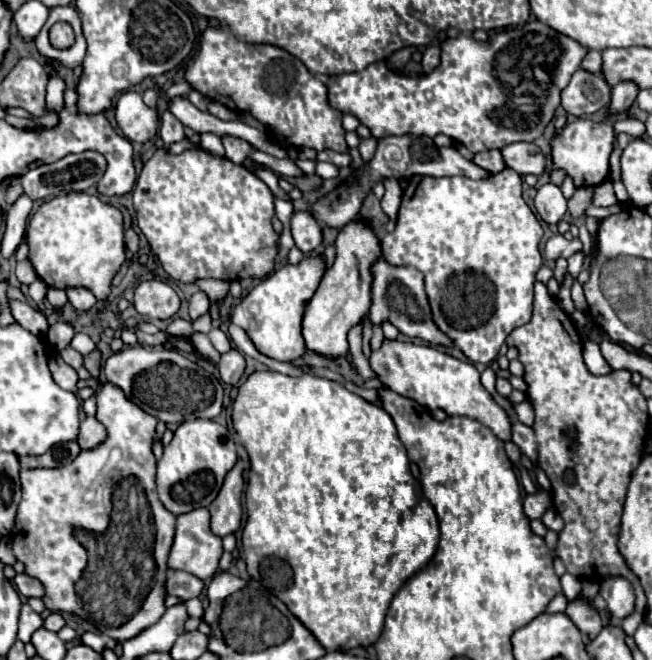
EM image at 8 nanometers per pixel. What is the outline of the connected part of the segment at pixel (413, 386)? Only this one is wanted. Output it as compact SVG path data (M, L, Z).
M386 340L378 350L372 350L370 368L376 372L378 380L396 394L416 400L418 404L436 410L446 410L448 416L468 416L482 424L486 424L494 436L502 442L510 440L510 418L508 414L494 402L494 398L486 392L480 382L480 372L472 362L462 362L450 354L434 350L430 346L418 346L414 342Z

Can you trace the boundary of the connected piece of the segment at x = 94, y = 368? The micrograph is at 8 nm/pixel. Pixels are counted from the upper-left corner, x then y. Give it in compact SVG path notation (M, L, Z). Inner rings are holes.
M94 350L88 356L84 356L84 368L90 372L92 378L100 376L100 352L98 350Z

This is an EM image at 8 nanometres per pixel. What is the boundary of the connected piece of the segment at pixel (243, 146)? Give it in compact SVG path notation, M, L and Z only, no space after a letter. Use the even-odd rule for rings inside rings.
M222 136L222 144L226 148L226 158L232 160L234 164L242 164L244 158L254 150L252 144L248 144L242 138L234 138L234 136Z

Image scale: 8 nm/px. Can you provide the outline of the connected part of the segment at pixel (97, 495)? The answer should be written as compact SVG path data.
M104 382L96 392L96 404L98 404L96 420L106 428L108 434L104 442L100 442L92 450L82 450L68 466L20 470L22 500L18 504L10 540L16 560L26 566L26 574L36 578L44 586L42 602L46 604L46 608L52 612L72 612L76 616L84 616L84 610L78 604L78 596L74 594L74 582L82 576L82 570L86 568L86 550L82 544L78 544L72 530L76 526L82 526L90 532L104 532L110 523L114 484L122 476L134 474L142 482L146 498L152 508L155 527L153 556L157 571L154 586L142 601L142 606L138 614L134 614L134 618L130 618L120 627L98 627L110 638L124 642L138 636L148 626L156 624L166 612L164 602L167 560L175 535L176 516L162 506L156 494L154 484L156 458L152 454L152 444L156 436L156 418L146 414L144 410L138 410L138 406L134 406L116 386L110 386L110 382Z

